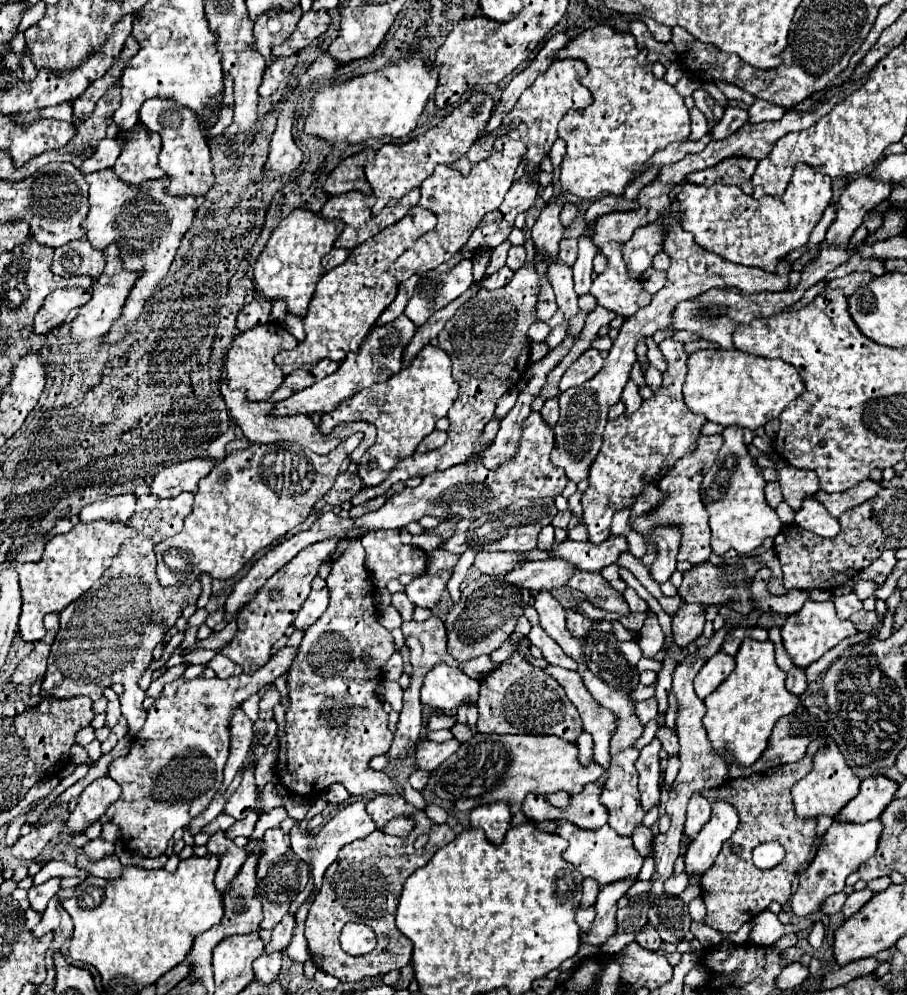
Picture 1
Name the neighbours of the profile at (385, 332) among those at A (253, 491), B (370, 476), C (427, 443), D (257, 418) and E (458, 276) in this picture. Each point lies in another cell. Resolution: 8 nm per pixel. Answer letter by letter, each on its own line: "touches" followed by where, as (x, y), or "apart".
A: apart
B: touches (366, 388)
C: apart
D: touches (285, 414)
E: touches (410, 319)

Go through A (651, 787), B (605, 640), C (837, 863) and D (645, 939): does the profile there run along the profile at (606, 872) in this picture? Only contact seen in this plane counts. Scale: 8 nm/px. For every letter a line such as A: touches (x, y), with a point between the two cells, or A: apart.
A: apart
B: touches (617, 832)
C: apart
D: apart

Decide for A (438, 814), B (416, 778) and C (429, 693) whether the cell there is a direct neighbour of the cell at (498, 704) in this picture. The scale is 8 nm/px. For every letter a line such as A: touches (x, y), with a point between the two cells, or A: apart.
A: apart
B: apart
C: touches (478, 691)

